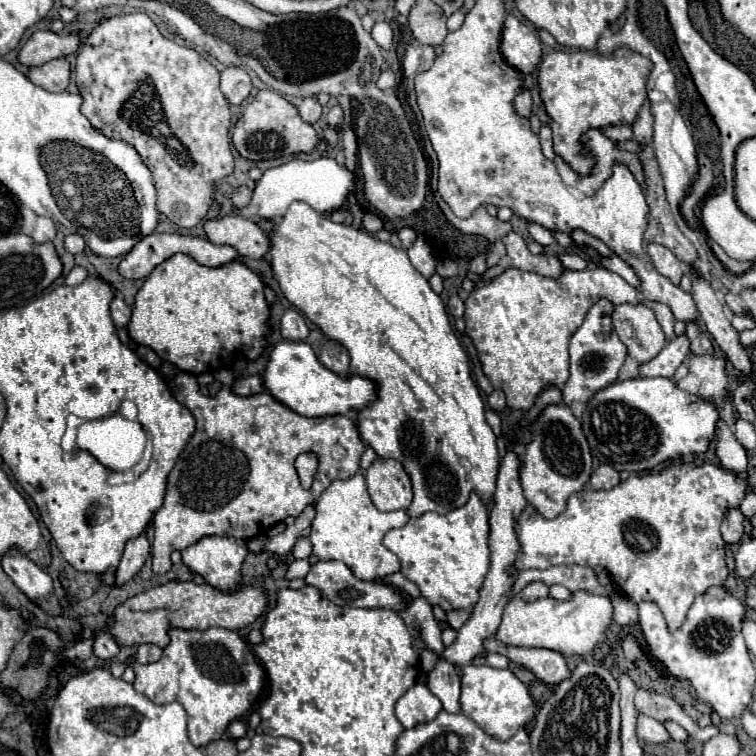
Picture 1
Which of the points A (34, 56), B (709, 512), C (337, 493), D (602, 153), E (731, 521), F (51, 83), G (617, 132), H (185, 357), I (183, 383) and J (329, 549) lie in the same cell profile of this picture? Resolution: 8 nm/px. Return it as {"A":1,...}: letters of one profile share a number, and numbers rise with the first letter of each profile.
{"A":1,"B":2,"C":3,"D":4,"E":5,"F":6,"G":7,"H":8,"I":9,"J":3}

